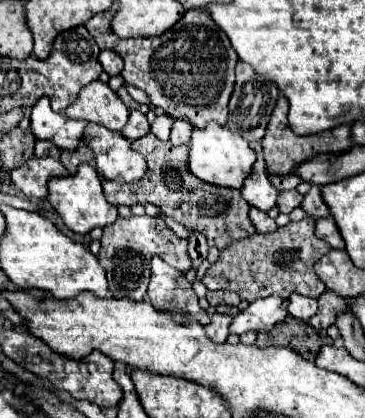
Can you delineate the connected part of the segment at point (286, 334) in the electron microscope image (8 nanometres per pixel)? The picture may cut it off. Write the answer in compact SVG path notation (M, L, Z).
M288 316L284 322L280 322L280 326L274 326L268 334L258 334L258 346L290 346L296 352L304 354L304 358L314 360L318 350L326 344L328 340L324 336L320 336L316 330L312 330L312 326L308 326L306 322L300 322L292 316Z

